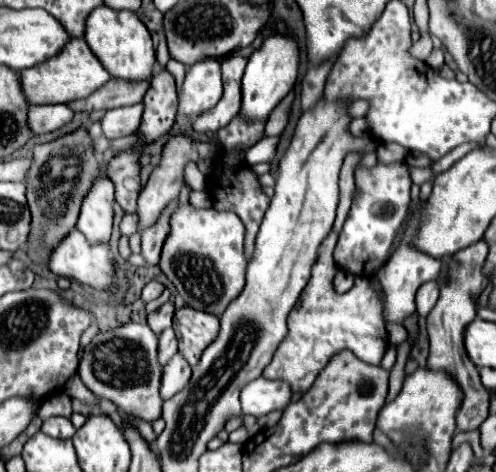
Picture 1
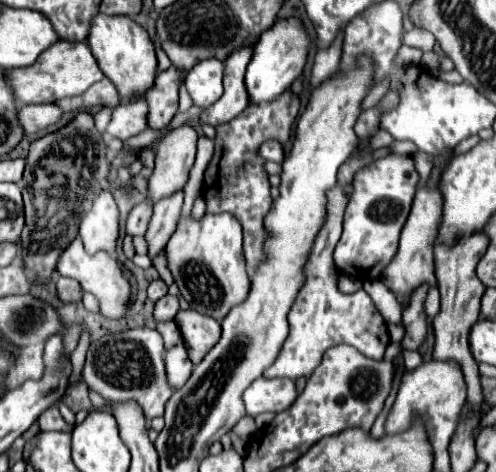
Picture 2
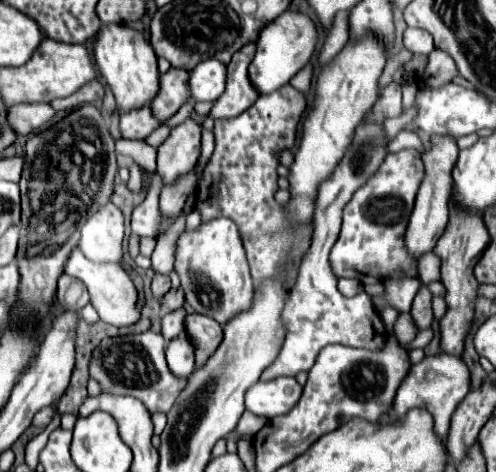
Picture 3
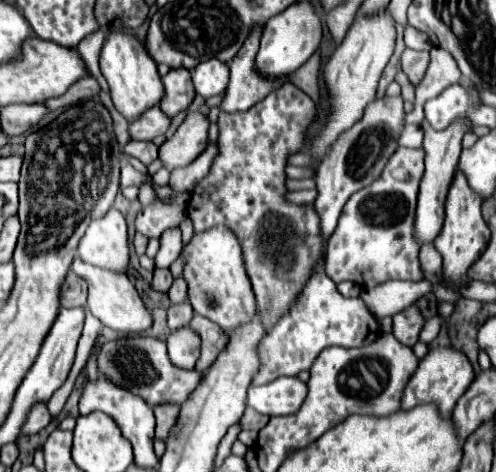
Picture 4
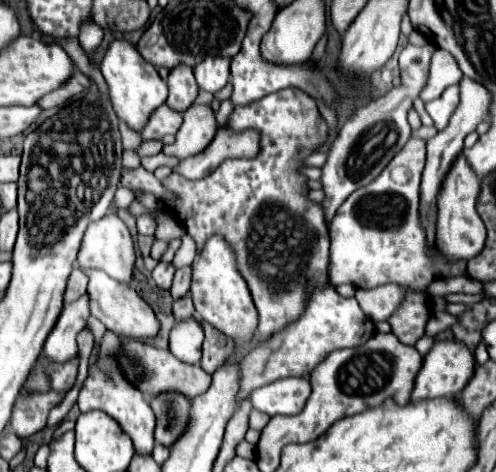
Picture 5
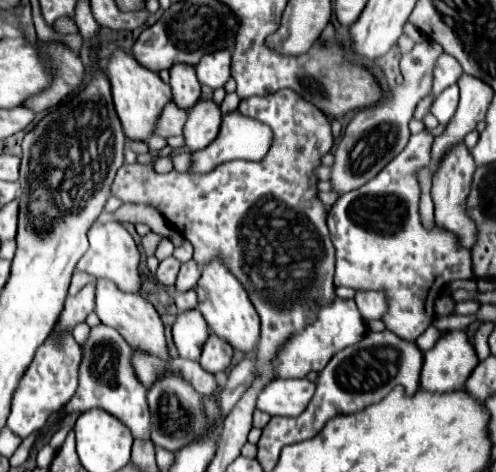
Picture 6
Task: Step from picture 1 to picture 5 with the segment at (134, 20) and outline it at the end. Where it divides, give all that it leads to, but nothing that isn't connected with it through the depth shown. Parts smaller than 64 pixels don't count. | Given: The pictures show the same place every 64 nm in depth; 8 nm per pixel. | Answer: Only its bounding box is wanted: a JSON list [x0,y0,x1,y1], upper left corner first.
[100,40,168,132]

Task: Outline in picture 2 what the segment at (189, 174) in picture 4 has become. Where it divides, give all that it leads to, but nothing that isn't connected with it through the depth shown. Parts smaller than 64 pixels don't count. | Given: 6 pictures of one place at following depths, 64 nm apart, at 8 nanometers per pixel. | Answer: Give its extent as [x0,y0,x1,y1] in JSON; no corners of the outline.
[146,190,184,258]

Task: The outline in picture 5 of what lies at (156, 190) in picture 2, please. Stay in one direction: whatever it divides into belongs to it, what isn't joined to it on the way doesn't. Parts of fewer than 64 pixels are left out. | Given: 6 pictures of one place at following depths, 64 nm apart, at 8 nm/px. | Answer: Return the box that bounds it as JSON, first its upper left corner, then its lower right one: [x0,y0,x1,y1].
[164,104,216,160]

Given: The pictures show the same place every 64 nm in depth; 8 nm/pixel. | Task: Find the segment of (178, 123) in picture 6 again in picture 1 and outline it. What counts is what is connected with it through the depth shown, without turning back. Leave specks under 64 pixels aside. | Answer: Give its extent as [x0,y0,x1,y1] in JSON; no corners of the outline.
[102,104,144,138]

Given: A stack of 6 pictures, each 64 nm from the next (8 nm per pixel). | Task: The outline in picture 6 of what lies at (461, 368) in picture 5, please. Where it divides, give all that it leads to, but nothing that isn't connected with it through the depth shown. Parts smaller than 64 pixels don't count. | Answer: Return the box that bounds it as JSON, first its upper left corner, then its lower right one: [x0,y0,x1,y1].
[420,330,478,392]

